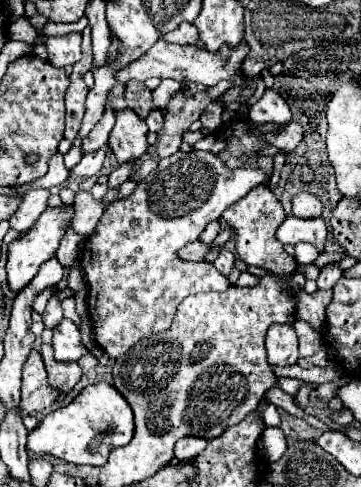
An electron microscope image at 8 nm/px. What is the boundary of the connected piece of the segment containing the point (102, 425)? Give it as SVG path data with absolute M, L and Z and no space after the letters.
M97 382L79 392L79 396L65 408L45 416L41 424L29 432L27 450L37 454L51 454L73 464L105 466L109 452L117 446L129 444L133 438L133 410L127 400L107 382Z

